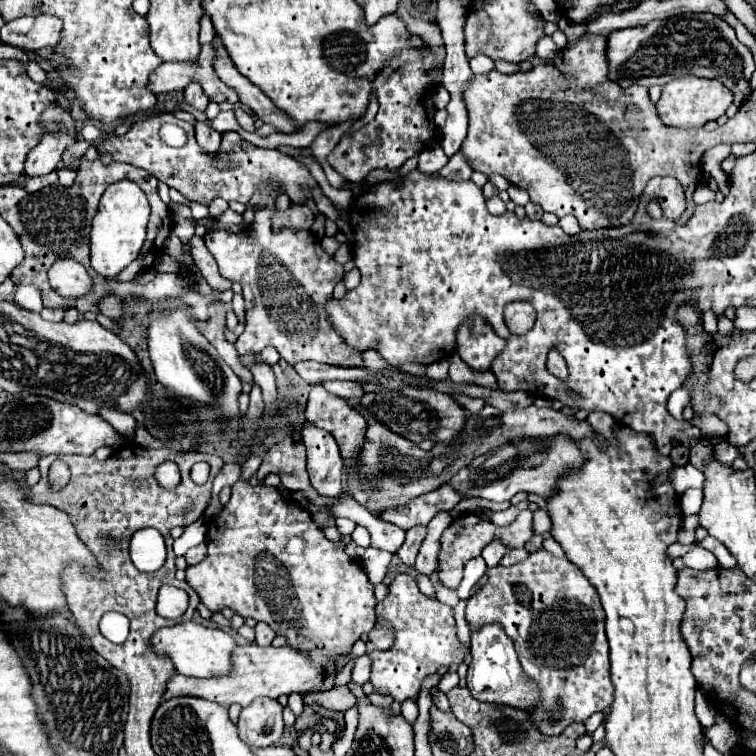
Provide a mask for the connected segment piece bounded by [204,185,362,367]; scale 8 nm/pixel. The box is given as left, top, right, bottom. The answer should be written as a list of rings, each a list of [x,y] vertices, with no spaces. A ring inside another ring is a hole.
[[[262,185],[258,193],[250,199],[248,205],[264,205],[264,211],[256,213],[254,223],[240,233],[230,233],[230,231],[210,231],[204,235],[206,247],[214,255],[220,267],[220,275],[232,281],[238,281],[242,285],[242,295],[246,299],[246,329],[236,341],[238,353],[260,353],[264,347],[272,345],[280,353],[280,357],[288,365],[296,365],[300,361],[320,361],[320,363],[330,363],[330,365],[346,365],[346,367],[362,367],[362,353],[358,349],[350,349],[346,343],[342,343],[342,337],[338,337],[322,309],[324,301],[330,299],[332,289],[336,285],[336,277],[344,277],[342,265],[330,257],[322,245],[320,239],[312,231],[282,231],[274,233],[270,227],[270,215],[274,211],[274,199],[280,193],[280,189],[274,189],[274,185]],[[284,271],[290,273],[290,285],[280,287],[276,285],[276,279],[282,279]]]

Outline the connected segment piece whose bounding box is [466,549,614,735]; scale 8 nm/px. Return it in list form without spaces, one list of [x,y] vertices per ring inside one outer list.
[[[540,549],[512,567],[488,567],[486,575],[486,585],[466,605],[466,619],[472,625],[496,621],[514,641],[524,671],[542,689],[544,701],[532,713],[542,733],[556,735],[574,717],[608,711],[614,687],[610,681],[604,609],[584,573],[568,559],[556,559],[546,549]]]

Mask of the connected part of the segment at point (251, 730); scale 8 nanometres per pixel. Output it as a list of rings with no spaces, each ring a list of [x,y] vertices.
[[[256,697],[242,709],[236,727],[238,737],[252,749],[276,745],[284,731],[282,705],[270,697]]]

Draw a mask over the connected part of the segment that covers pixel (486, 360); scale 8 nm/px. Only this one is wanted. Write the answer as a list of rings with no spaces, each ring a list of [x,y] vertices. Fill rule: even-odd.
[[[480,317],[464,321],[458,329],[456,353],[470,369],[488,371],[492,361],[502,353],[504,347],[506,341],[500,339]]]

